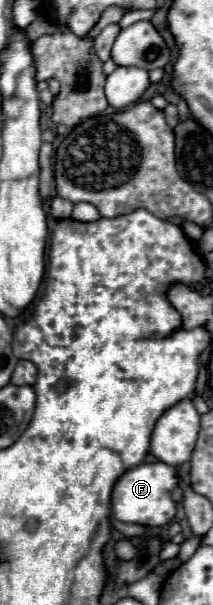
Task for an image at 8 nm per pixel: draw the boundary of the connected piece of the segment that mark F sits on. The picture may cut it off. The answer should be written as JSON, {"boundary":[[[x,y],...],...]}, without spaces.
{"boundary":[[[162,461],[140,463],[138,467],[126,471],[112,491],[112,515],[122,523],[138,523],[150,527],[164,527],[176,515],[176,503],[172,491],[178,487],[178,471]]]}

